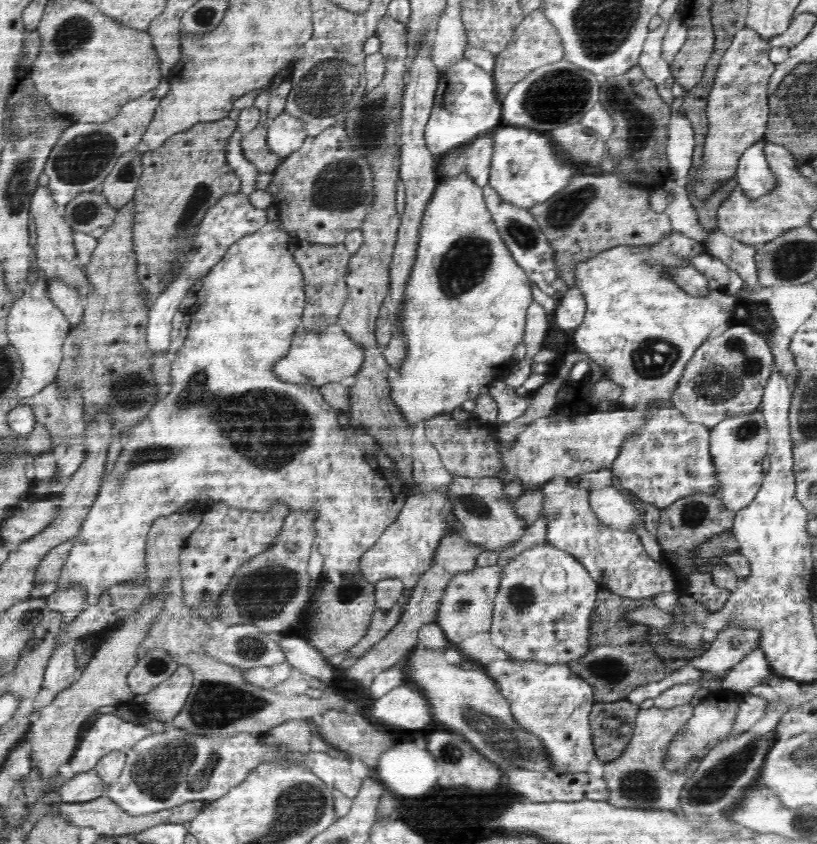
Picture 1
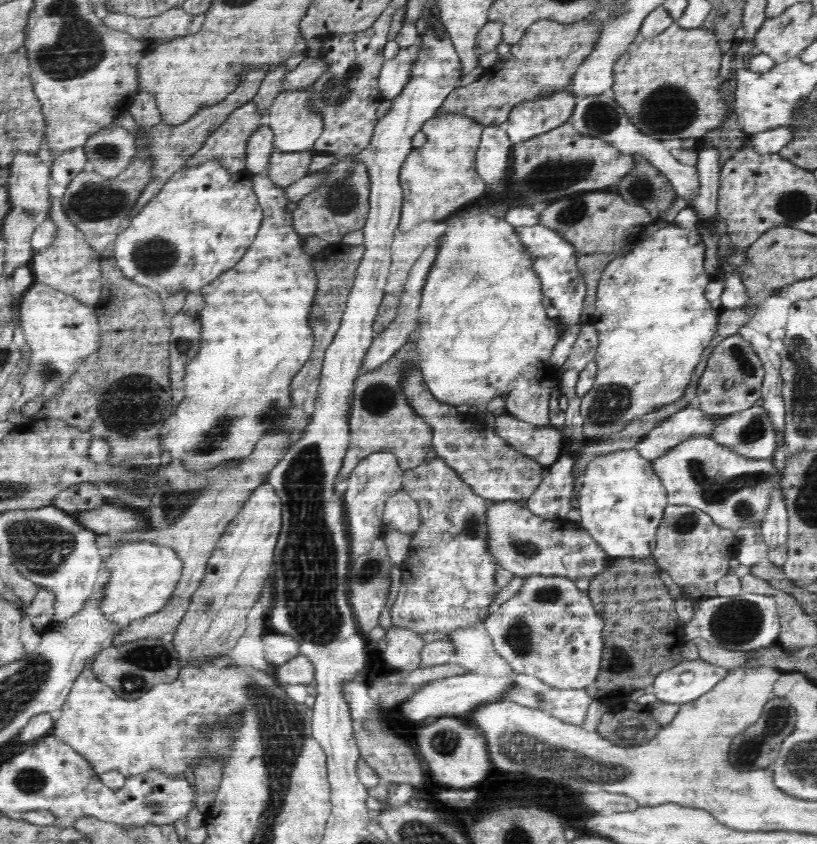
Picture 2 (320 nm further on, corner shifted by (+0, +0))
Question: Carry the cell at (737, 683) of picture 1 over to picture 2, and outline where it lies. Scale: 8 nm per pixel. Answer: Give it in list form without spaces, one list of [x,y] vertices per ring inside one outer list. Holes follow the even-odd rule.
[[[680,660],[679,663],[662,671],[650,687],[658,701],[672,704],[684,704],[706,694],[717,682],[720,682],[730,669],[704,661]]]

